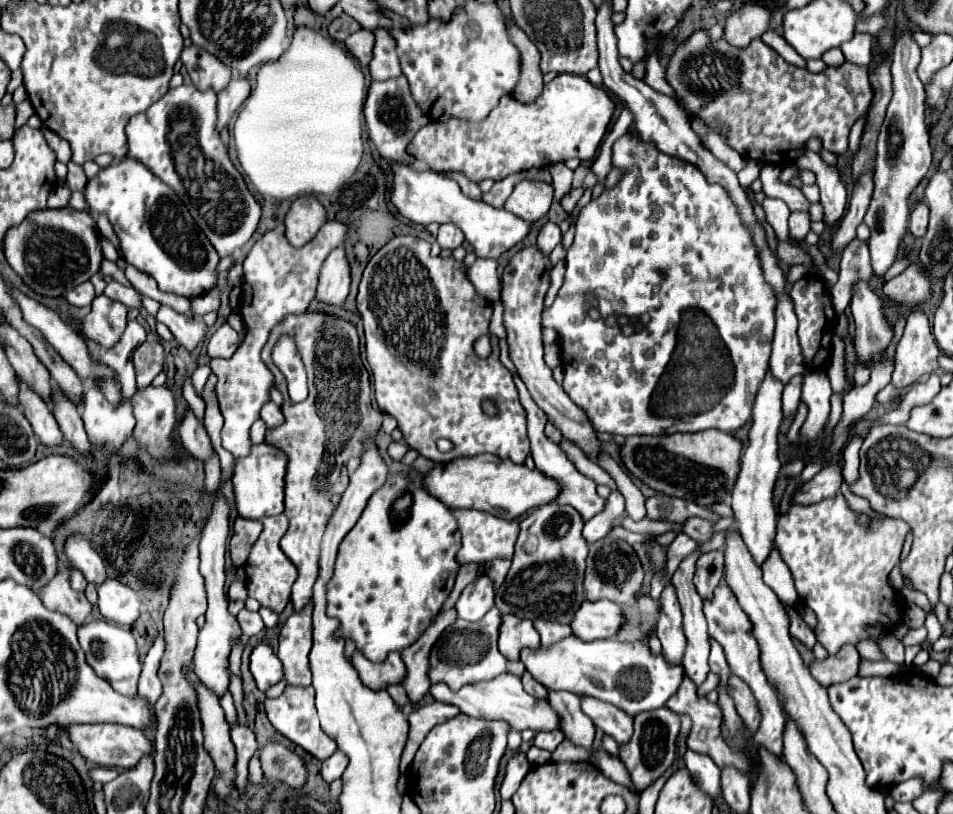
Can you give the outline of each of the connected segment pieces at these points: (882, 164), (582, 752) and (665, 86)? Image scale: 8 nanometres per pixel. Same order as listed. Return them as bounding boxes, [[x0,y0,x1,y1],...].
[[864,31,932,277],[552,741,590,761],[644,55,674,95]]

